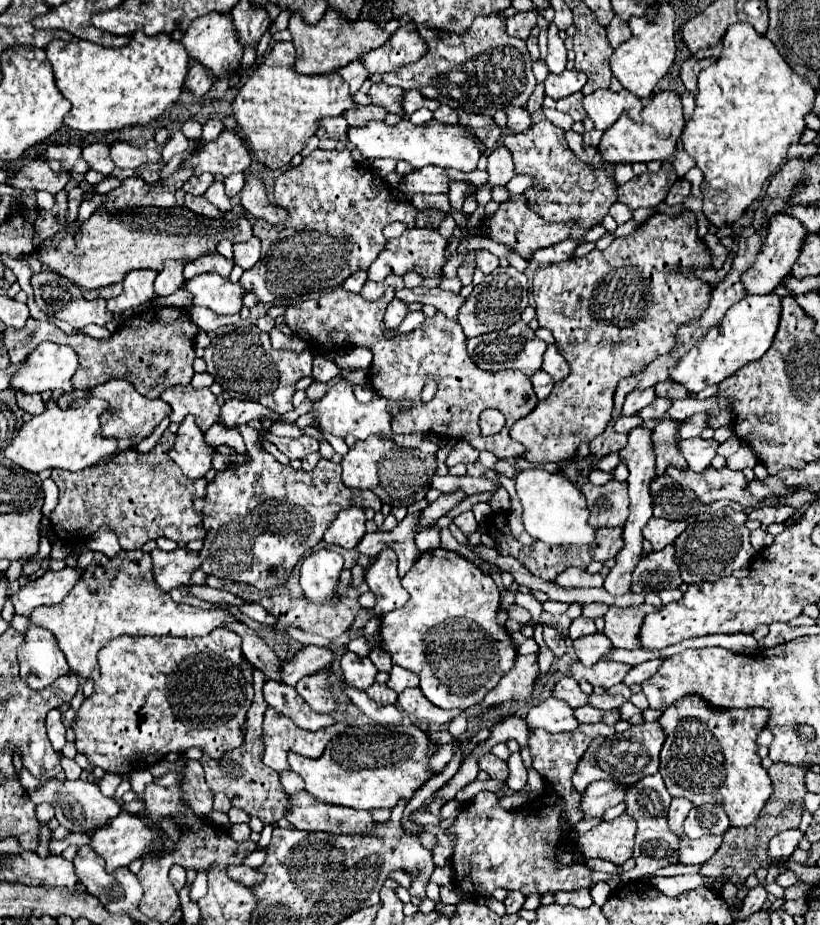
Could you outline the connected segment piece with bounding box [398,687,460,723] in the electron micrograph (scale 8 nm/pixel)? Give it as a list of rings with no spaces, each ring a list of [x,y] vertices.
[[[418,687],[406,689],[404,693],[400,693],[398,707],[404,715],[412,715],[412,717],[418,717],[418,719],[428,721],[428,723],[446,723],[446,721],[452,721],[460,713],[460,711],[438,709],[426,697],[422,697],[422,691]]]

